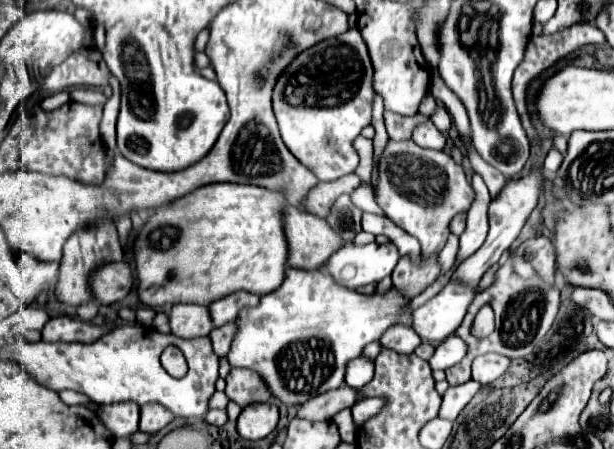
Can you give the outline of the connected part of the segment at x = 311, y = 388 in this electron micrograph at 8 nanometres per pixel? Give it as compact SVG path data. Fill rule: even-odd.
M287 268L285 282L277 290L261 296L257 306L243 308L243 312L239 312L235 320L237 332L227 352L227 360L233 368L249 368L263 376L263 382L267 384L267 388L271 388L271 394L277 398L277 402L285 406L301 406L311 400L311 396L339 388L345 378L345 364L351 358L361 356L363 348L369 342L379 340L391 324L411 324L411 312L405 310L407 302L409 300L403 300L403 296L397 294L395 288L391 288L383 296L365 296L355 290L343 288L321 270Z

